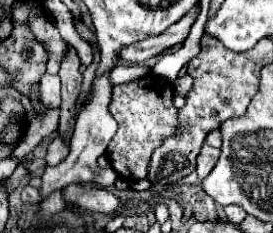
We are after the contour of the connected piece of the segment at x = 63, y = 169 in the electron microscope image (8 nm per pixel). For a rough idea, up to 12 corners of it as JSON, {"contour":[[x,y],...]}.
{"contour":[[95,79],[77,115],[71,153],[45,167],[39,187],[47,199],[71,183],[109,187],[105,153],[117,123],[107,111],[111,83]]}

